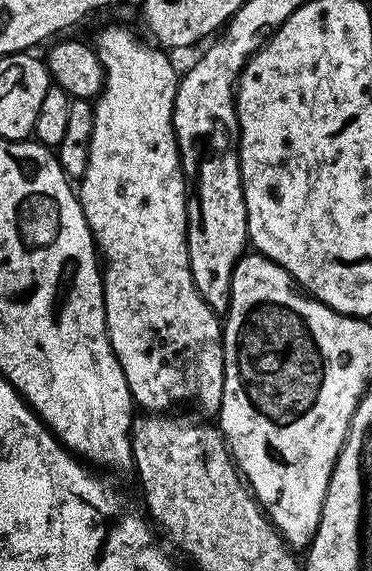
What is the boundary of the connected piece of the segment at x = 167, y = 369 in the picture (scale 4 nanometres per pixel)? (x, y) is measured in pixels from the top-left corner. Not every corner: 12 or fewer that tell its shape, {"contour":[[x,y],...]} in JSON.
{"contour":[[95,49],[83,216],[134,403],[221,408],[223,322],[189,267],[179,70]]}

